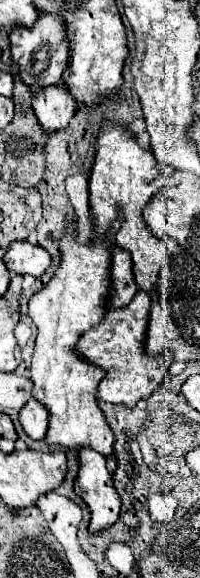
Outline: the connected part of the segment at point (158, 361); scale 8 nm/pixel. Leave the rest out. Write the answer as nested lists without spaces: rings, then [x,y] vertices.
[[[140,290],[126,308],[108,312],[104,322],[100,322],[92,330],[88,330],[76,346],[76,350],[86,360],[90,360],[92,364],[106,370],[106,376],[102,378],[102,382],[98,386],[98,398],[104,402],[126,404],[126,406],[134,408],[138,404],[138,400],[148,398],[168,376],[168,370],[174,362],[172,352],[148,356],[148,352],[144,350],[146,330],[148,330],[148,308],[150,308],[148,292]]]

